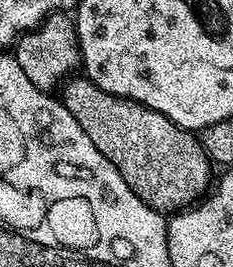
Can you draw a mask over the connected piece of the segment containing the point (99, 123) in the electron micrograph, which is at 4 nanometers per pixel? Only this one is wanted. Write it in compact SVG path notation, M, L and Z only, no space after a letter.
M86 77L66 80L62 91L65 109L73 113L89 141L101 149L117 173L125 177L129 189L137 192L145 205L154 211L178 213L208 194L213 183L213 164L202 142L192 132L137 101L105 93L105 89Z

